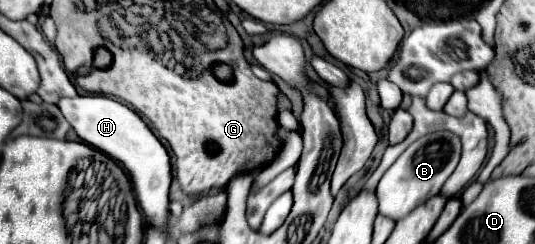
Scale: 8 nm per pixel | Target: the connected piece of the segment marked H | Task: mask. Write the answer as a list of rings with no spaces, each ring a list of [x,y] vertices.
[[[77,95],[63,101],[65,119],[79,135],[79,139],[101,153],[123,163],[127,173],[133,179],[133,189],[139,201],[139,207],[147,215],[147,221],[155,227],[165,227],[169,215],[169,185],[171,185],[171,161],[169,153],[161,141],[151,133],[143,119],[129,109],[127,105],[105,97],[105,95]]]

